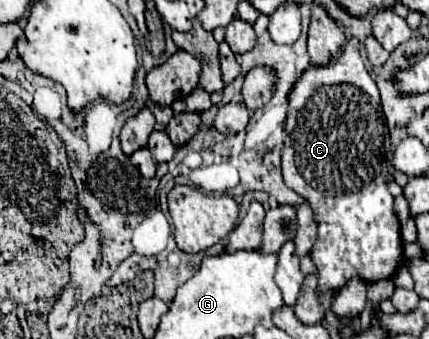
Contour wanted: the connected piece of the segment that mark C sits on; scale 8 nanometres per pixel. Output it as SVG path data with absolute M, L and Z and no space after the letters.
M356 41L346 45L342 57L330 65L310 65L294 83L288 95L288 117L284 127L282 175L284 183L302 195L318 221L318 239L310 251L318 267L318 291L338 291L350 277L378 281L392 277L402 261L400 225L394 215L394 197L388 191L386 153L390 151L390 135L380 105L380 93L368 75Z

